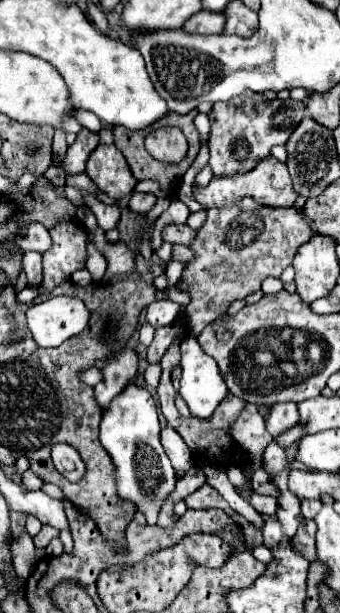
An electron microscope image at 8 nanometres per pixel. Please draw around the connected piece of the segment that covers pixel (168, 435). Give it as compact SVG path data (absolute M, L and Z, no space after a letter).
M171 426L161 428L161 444L175 470L189 470L195 466L187 444L183 442L183 438L179 436L179 432L175 428L171 428Z

